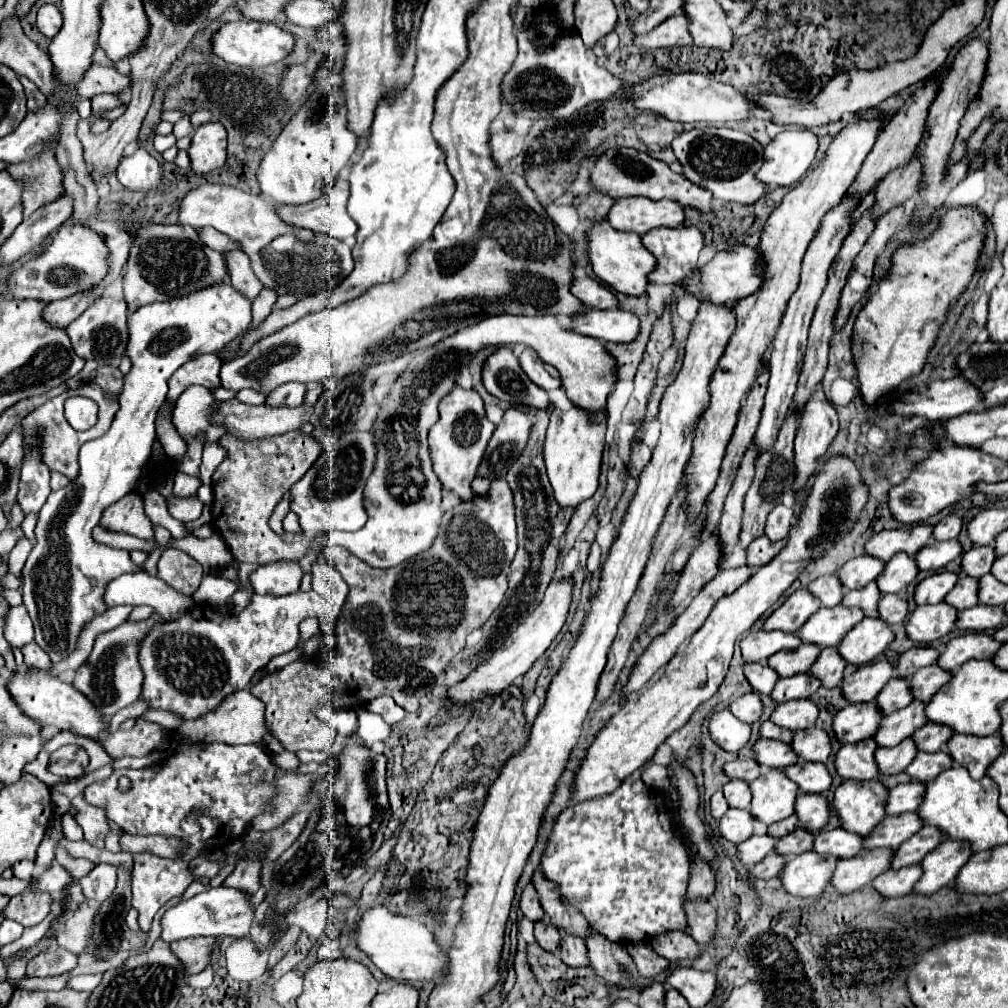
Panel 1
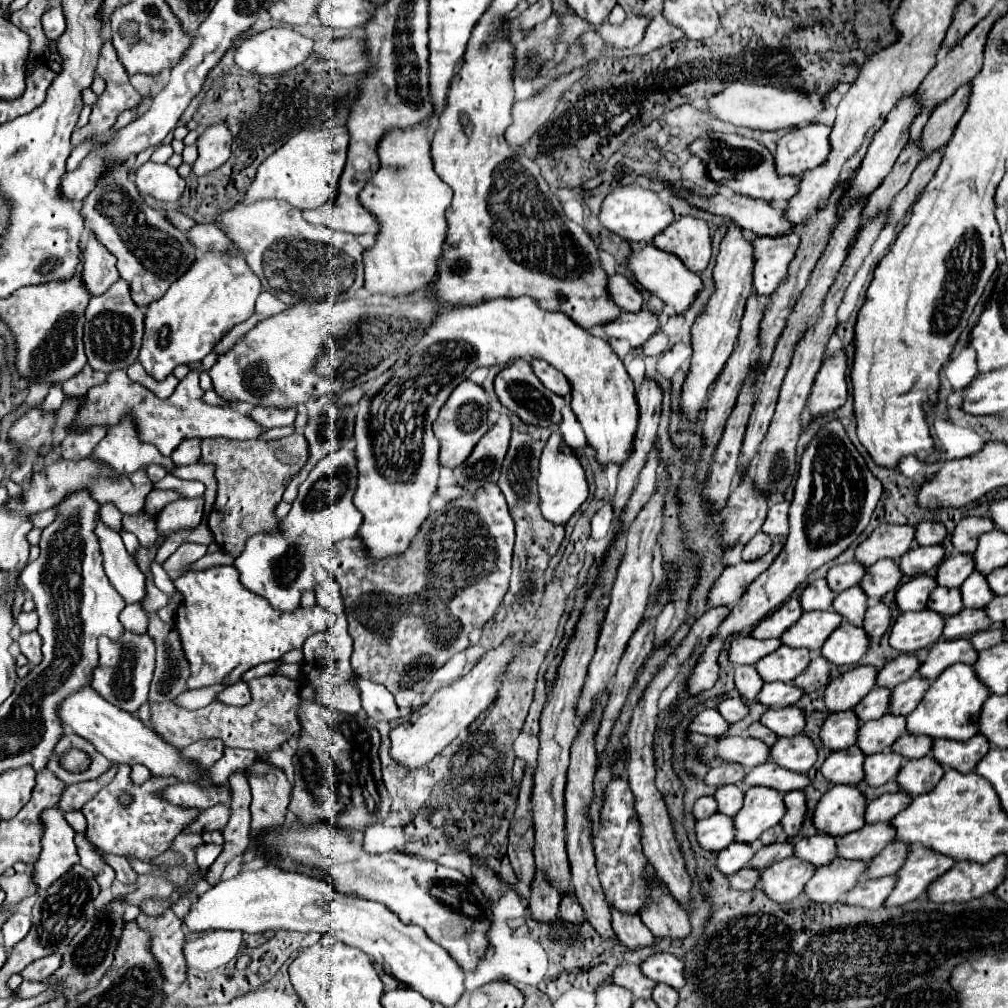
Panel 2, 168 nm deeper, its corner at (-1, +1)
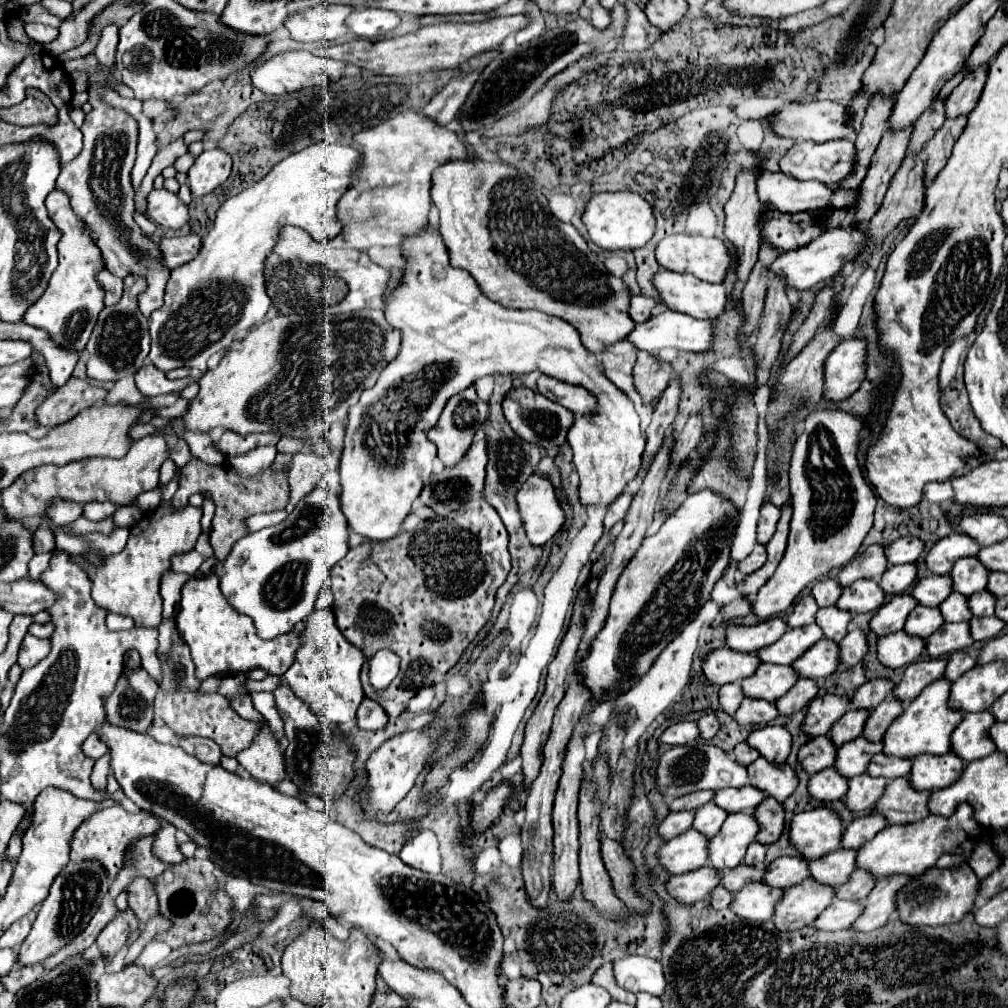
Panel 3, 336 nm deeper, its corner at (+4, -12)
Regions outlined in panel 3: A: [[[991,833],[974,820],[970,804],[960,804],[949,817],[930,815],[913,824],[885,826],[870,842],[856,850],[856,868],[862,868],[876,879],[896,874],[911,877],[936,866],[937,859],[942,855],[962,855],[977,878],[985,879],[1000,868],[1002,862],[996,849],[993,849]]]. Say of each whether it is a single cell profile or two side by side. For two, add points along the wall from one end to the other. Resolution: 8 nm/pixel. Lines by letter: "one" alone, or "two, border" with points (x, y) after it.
A: one

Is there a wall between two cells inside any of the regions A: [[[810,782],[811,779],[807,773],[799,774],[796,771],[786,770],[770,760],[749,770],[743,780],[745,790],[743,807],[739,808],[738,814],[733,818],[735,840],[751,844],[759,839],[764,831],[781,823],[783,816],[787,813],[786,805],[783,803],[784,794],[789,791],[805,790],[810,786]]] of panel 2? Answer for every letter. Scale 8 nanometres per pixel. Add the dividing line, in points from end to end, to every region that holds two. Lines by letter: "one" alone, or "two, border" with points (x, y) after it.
A: two, border (744, 788), (753, 785), (766, 785), (779, 790), (783, 794)

